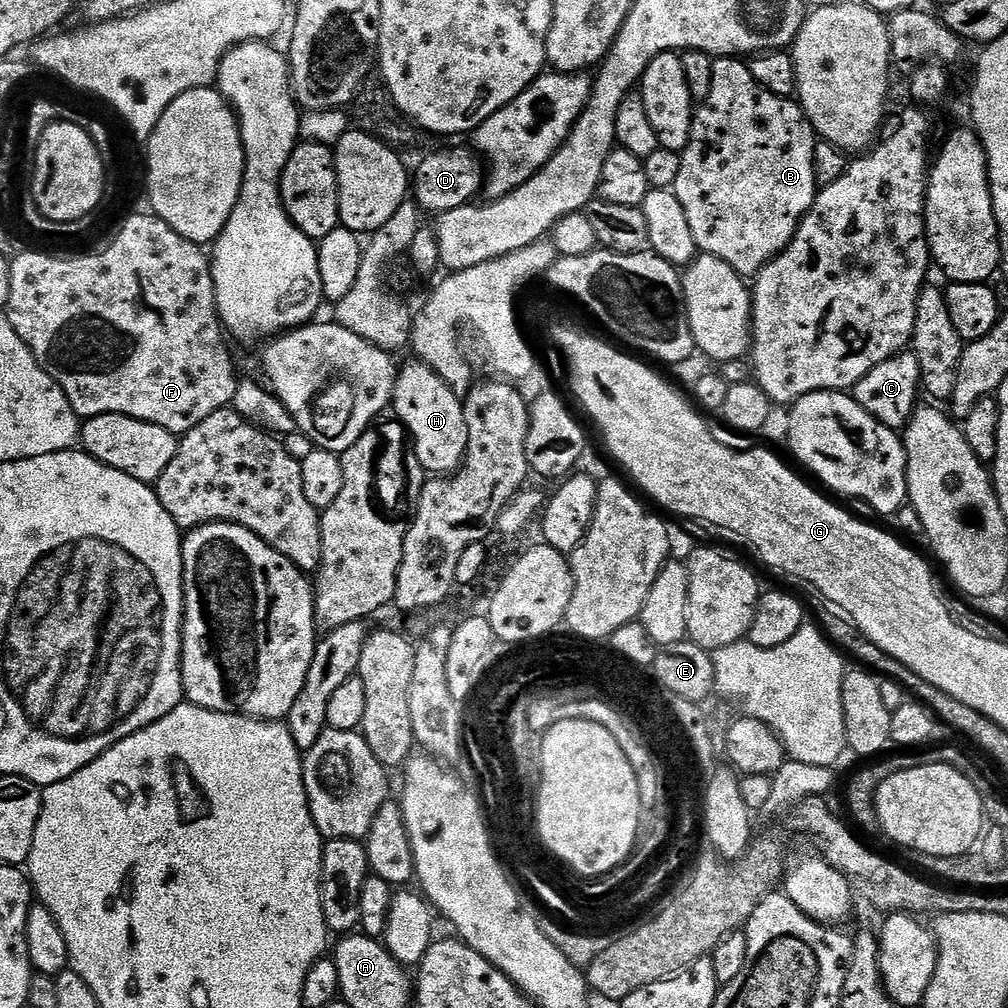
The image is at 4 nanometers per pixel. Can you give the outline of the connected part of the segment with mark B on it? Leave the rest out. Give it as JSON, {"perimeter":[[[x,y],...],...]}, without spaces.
{"perimeter":[[[716,58],[712,65],[714,82],[710,82],[708,97],[695,109],[690,142],[680,153],[674,191],[678,202],[682,202],[682,210],[686,210],[697,249],[717,256],[741,277],[752,278],[784,251],[796,227],[816,201],[814,150],[818,137],[799,103],[786,96],[770,94],[770,90],[753,78],[743,59]]]}

